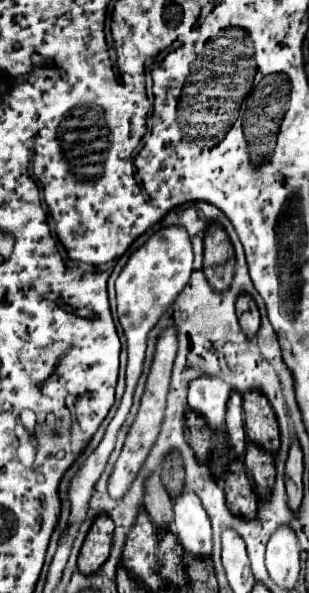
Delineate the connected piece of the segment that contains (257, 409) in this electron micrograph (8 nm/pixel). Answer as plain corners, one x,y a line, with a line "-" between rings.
244,393
242,395
244,413
246,413
246,435
252,443
264,447
268,453
276,455
280,447
280,433
272,405
262,393

